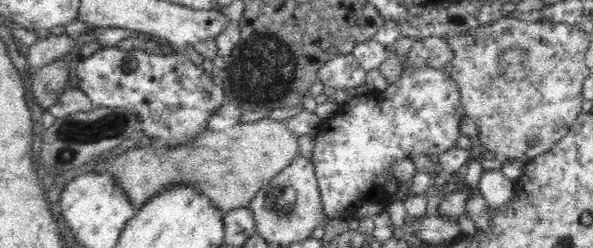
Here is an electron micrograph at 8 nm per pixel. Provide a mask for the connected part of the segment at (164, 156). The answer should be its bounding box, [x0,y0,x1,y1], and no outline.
[95,118,300,212]

